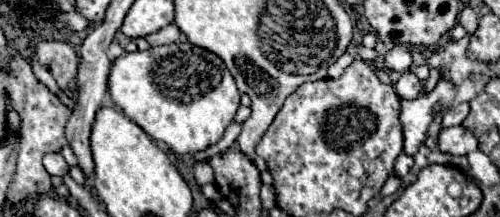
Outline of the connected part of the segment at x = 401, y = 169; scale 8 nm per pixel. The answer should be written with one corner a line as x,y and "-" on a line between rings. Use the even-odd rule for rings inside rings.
401,154
399,158
397,158
397,162
395,162
395,168
393,168
393,172
397,174
397,176
407,176
407,172
411,170
411,166
413,166
413,158
411,156
407,156
407,154

